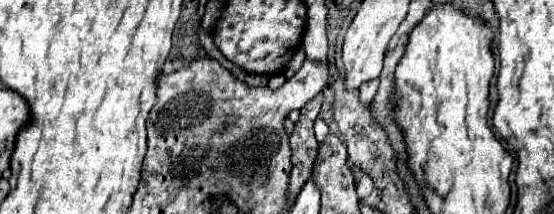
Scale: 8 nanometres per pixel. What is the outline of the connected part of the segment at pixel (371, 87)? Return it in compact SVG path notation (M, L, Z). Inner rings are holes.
M378 78L364 82L359 88L361 101L363 103L371 102L378 91L378 87L379 87Z

